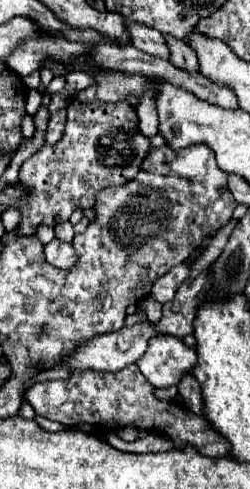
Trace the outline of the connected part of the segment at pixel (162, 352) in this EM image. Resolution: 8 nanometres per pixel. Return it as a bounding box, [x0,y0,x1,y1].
[137,336,197,388]

